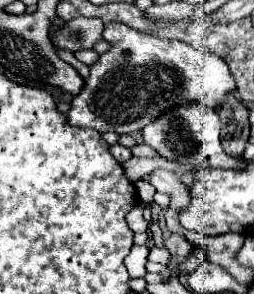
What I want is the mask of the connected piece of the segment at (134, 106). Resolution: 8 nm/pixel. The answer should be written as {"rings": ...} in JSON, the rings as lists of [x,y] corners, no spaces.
{"rings":[[[116,21],[106,23],[102,35],[112,47],[90,67],[84,89],[72,99],[66,113],[68,125],[132,135],[174,105],[208,101],[216,107],[234,91],[228,65],[212,53],[200,53],[182,41],[140,33]]]}

